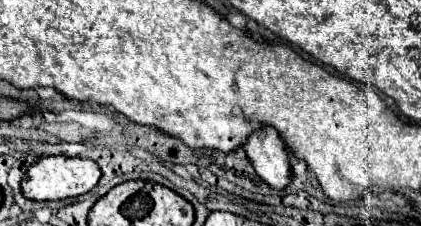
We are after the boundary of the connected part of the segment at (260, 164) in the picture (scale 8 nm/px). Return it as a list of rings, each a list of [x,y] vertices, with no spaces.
[[[264,124],[252,136],[248,136],[244,150],[256,174],[266,184],[282,190],[290,182],[288,154],[286,154],[284,142],[280,140],[280,134],[272,126]]]

